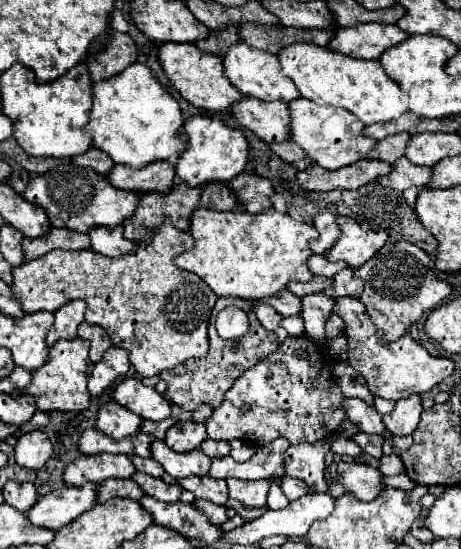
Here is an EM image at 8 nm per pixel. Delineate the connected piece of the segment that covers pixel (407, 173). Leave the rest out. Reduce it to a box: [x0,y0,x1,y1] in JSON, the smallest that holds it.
[379,156,431,192]

